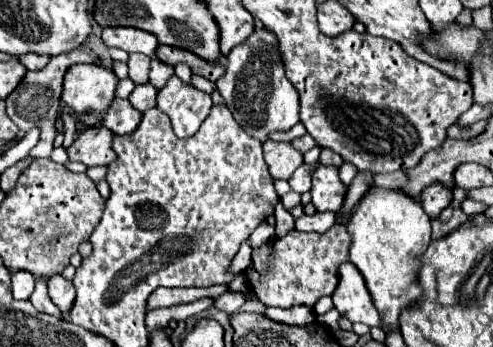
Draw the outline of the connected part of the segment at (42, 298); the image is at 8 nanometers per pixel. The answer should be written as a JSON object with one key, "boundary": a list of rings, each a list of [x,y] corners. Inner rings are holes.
{"boundary":[[[43,279],[37,281],[35,291],[33,291],[33,295],[31,295],[29,301],[33,303],[33,307],[35,307],[37,311],[49,313],[49,315],[53,315],[53,317],[57,317],[57,319],[65,319],[63,313],[59,311],[59,307],[49,299],[49,295],[47,295],[47,287],[45,287],[45,281],[43,281]]]}

